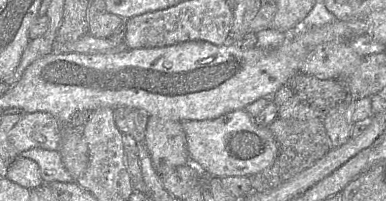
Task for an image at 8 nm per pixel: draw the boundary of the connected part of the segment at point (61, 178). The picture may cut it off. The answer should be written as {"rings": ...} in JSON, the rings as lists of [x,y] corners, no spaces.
{"rings":[[[33,148],[21,152],[18,156],[33,160],[38,164],[44,183],[74,182],[74,179],[64,167],[60,151]]]}

